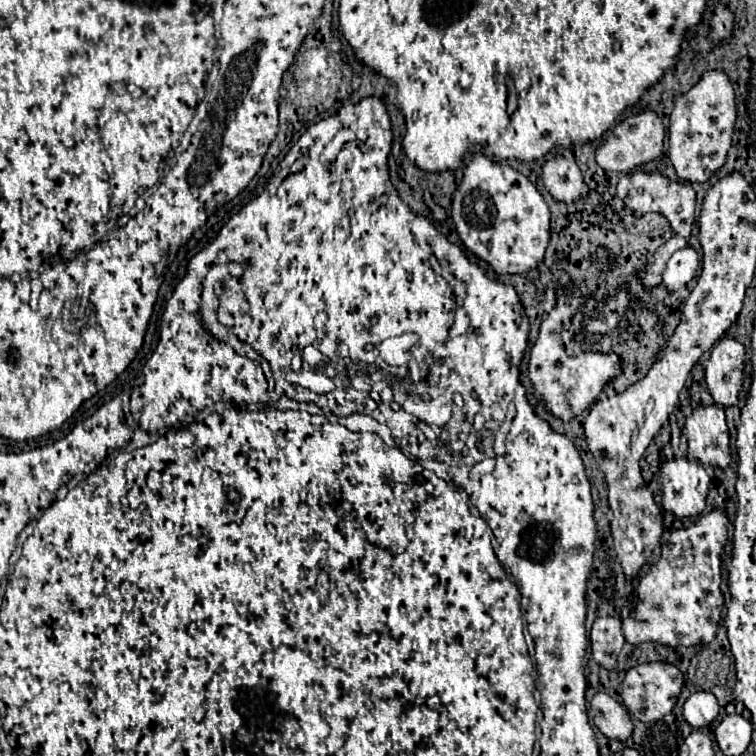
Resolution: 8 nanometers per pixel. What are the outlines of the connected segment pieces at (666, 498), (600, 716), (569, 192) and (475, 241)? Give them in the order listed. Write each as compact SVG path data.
M686 458L664 460L660 466L662 508L676 516L696 516L706 506L710 476L700 462Z
M598 692L590 702L590 720L606 736L616 740L626 740L632 734L632 720L626 708L612 696Z
M556 156L552 160L546 160L542 166L544 172L544 184L546 190L558 200L558 202L570 202L588 192L580 168L572 158Z
M482 152L472 154L464 168L464 176L452 194L452 220L462 244L478 258L486 260L498 274L522 274L532 270L544 258L550 238L550 210L536 186L518 170L498 164Z

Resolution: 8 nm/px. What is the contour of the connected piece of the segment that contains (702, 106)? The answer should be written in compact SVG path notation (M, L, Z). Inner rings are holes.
M722 70L704 72L698 84L674 102L669 116L668 152L676 174L686 182L706 182L726 160L726 152L734 134L734 122L734 88L728 74Z

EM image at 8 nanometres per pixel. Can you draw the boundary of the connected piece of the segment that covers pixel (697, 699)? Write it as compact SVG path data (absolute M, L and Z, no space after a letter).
M696 692L684 704L684 718L694 728L708 728L720 712L720 704L712 692Z

